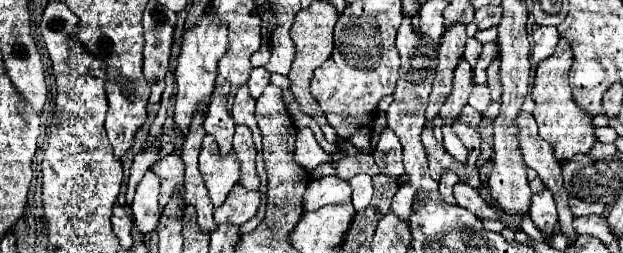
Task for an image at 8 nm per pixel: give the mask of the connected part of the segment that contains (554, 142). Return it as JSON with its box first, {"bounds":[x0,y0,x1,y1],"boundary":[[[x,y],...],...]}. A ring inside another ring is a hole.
{"bounds":[530,40,598,162],"boundary":[[[560,40],[556,46],[556,52],[538,64],[536,78],[530,92],[532,100],[536,102],[534,118],[538,122],[538,134],[542,140],[546,140],[554,148],[558,162],[566,162],[578,152],[590,152],[590,148],[598,142],[594,136],[592,116],[586,114],[572,96],[572,90],[568,84],[570,66],[572,66],[570,44],[566,40]]]}

